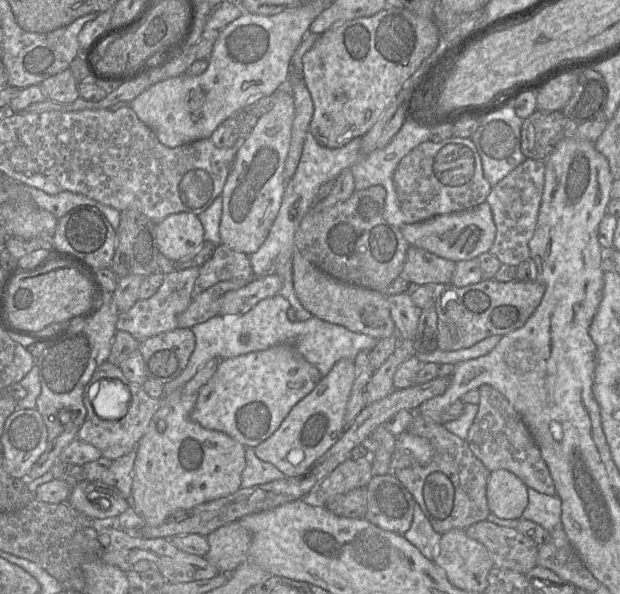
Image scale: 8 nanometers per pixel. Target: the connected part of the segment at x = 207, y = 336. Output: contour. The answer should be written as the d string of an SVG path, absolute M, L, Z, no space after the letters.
M275 295L270 298L259 301L249 312L242 316L237 315L218 315L210 318L206 322L194 325L191 328L196 340L195 349L189 359L185 369L174 380L163 384L163 397L169 396L177 389L183 387L194 375L211 359L221 358L229 359L251 352L266 350L279 344L290 344L296 351L310 364L314 365L321 373L326 376L334 364L341 359L355 360L357 354L363 350L372 350L377 339L364 333L353 332L346 327L313 316L307 321L292 322L287 317L287 310L291 307L288 300L281 295Z

